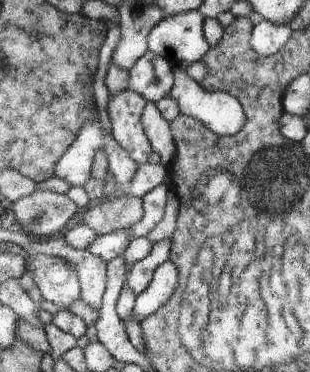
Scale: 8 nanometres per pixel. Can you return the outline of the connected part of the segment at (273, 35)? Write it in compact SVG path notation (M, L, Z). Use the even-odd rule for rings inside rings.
M256 18L253 29L253 48L261 56L276 55L293 36L288 24L275 24L262 18Z

